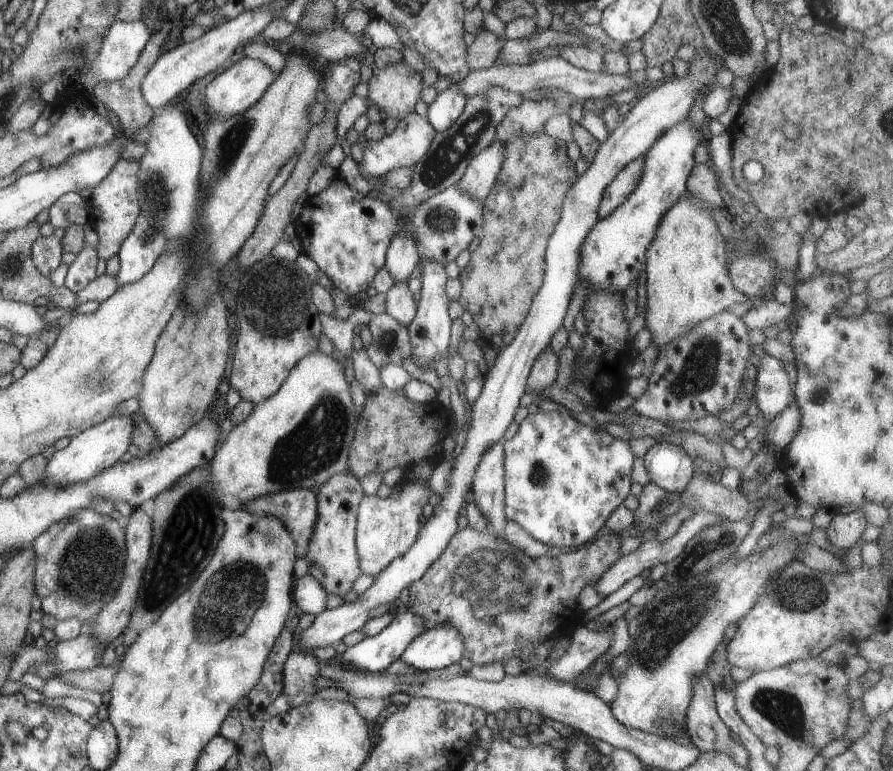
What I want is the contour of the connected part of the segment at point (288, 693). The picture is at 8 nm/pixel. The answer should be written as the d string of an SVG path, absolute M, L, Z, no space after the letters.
M293 650L287 656L282 669L282 694L287 698L289 707L311 701L318 692L313 683L319 676L320 664L311 652Z

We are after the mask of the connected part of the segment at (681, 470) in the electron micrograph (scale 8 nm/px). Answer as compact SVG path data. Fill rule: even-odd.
M658 441L642 457L648 480L662 490L681 493L689 483L692 460L674 445Z

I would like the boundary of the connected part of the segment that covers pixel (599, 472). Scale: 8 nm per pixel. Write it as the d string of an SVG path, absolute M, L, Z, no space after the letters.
M553 410L552 412L537 411L535 414L528 414L519 424L517 433L510 440L503 441L504 464L503 464L503 513L507 521L515 522L520 528L529 534L535 541L541 542L548 548L555 546L560 550L568 550L568 547L578 547L590 542L595 536L600 534L604 528L603 525L607 521L609 514L617 506L622 505L623 501L629 493L632 484L630 473L633 465L633 454L629 449L627 441L621 441L608 435L603 430L593 429L577 422L570 412Z

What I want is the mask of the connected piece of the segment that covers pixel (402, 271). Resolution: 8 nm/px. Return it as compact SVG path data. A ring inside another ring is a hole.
M398 231L393 236L384 257L384 268L392 282L407 283L415 264L418 262L415 242L412 235Z

